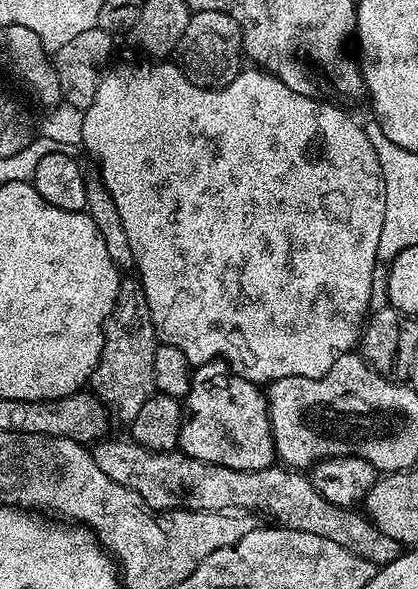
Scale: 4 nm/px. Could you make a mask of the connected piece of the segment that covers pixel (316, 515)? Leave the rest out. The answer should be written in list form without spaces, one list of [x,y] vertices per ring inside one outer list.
[[[101,439],[91,446],[94,463],[98,463],[99,469],[110,475],[114,483],[122,483],[122,487],[138,491],[138,495],[142,495],[142,499],[146,499],[146,503],[150,503],[154,510],[201,509],[269,513],[276,517],[277,526],[310,531],[310,535],[322,535],[322,539],[331,539],[338,543],[338,547],[346,547],[346,551],[354,551],[354,555],[370,559],[370,563],[377,567],[388,565],[401,555],[400,542],[378,531],[378,527],[363,512],[346,505],[330,503],[330,499],[326,499],[313,487],[311,476],[291,467],[281,467],[274,463],[269,469],[238,471],[199,461],[179,451],[159,453],[142,447],[131,439],[108,440]]]

